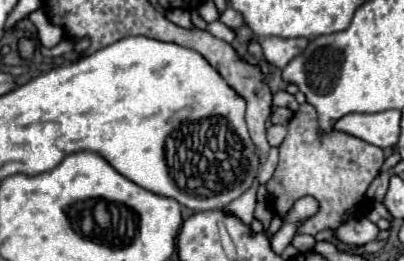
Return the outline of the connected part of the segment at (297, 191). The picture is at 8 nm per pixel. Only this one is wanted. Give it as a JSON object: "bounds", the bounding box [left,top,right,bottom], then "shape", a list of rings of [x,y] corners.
{"bounds":[266,104,384,236],"shape":[[[300,104],[298,112],[288,122],[288,136],[280,146],[280,160],[276,172],[266,184],[266,190],[270,194],[270,206],[280,218],[284,218],[296,200],[312,196],[320,204],[318,214],[304,220],[298,226],[296,234],[316,236],[322,230],[338,228],[340,224],[356,216],[348,212],[366,200],[366,190],[378,176],[382,162],[384,152],[378,150],[378,146],[370,146],[356,136],[338,130],[330,134],[320,134],[316,110],[310,104]]]}

